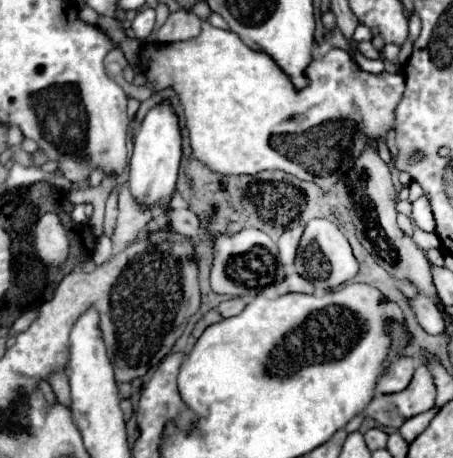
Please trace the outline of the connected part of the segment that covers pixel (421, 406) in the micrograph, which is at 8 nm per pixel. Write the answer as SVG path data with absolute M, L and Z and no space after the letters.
M419 365L409 387L393 395L375 395L363 411L379 425L399 429L407 419L433 409L435 383L427 365Z

